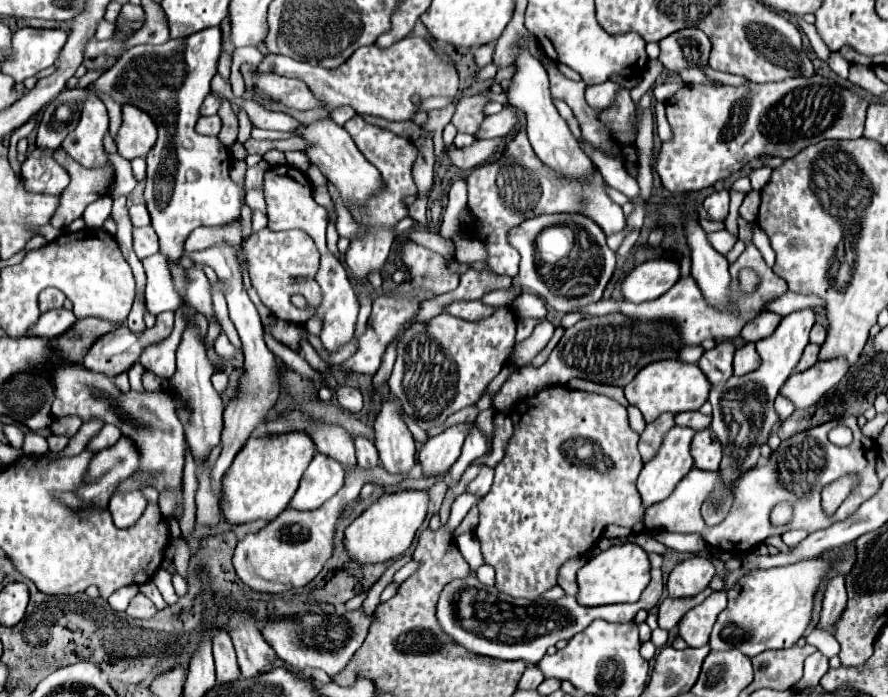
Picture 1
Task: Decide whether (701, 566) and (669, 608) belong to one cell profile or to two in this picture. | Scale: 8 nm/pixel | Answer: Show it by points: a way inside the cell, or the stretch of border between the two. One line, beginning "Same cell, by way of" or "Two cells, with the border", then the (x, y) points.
Two cells, with the border (668, 596), (673, 597), (674, 599), (693, 597), (698, 595), (698, 593), (701, 593), (708, 586)

